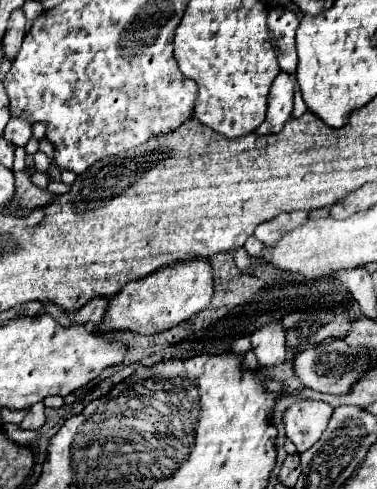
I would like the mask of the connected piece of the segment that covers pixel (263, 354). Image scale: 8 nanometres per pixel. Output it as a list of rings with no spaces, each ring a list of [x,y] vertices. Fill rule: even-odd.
[[[278,321],[260,327],[252,335],[252,351],[256,353],[258,365],[262,369],[276,367],[286,361],[286,347],[284,347],[284,327]]]

